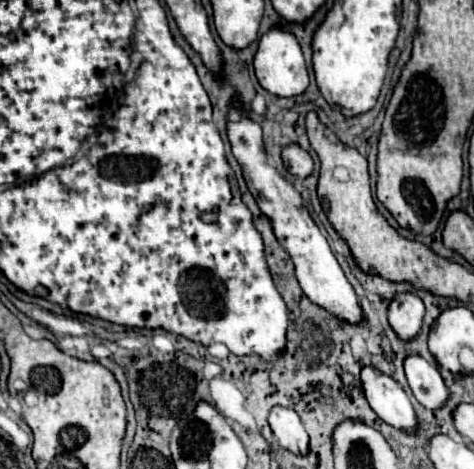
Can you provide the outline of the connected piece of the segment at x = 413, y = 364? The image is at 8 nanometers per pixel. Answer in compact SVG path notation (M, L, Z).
M416 353L408 355L404 359L404 371L418 403L422 403L428 409L436 409L446 401L448 389L444 385L444 379L438 373L438 369L432 367L424 357Z

